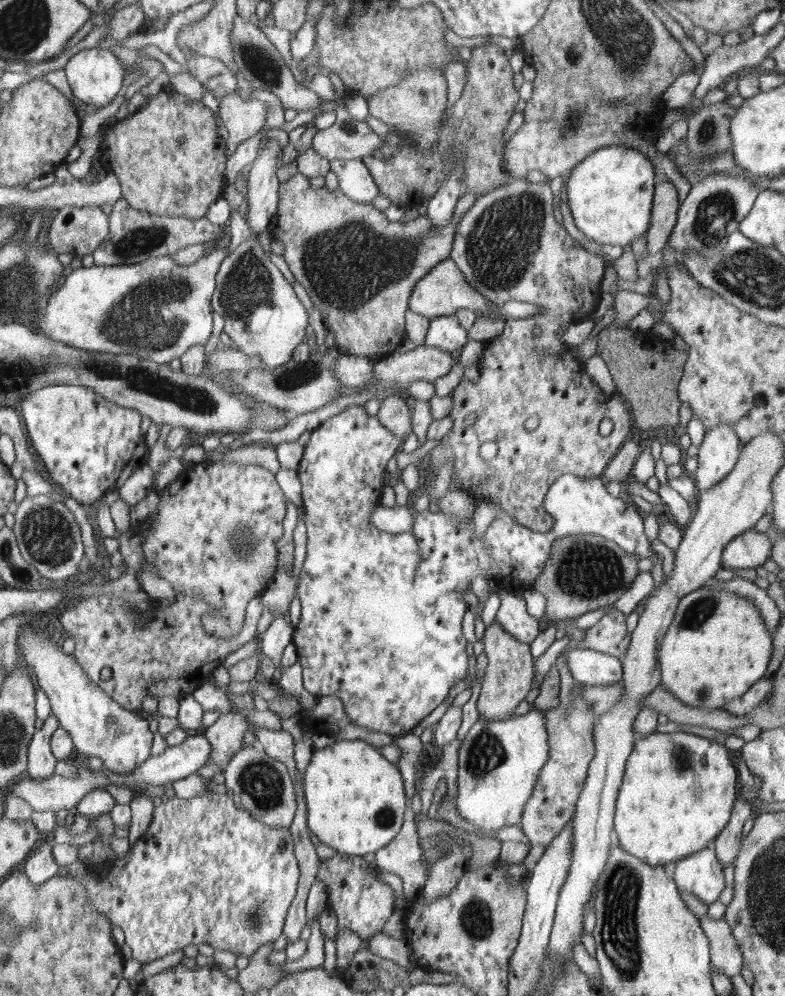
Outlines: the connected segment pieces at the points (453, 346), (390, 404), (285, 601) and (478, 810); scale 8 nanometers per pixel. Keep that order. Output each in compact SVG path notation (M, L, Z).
M454 315L435 317L430 320L426 342L428 346L434 346L456 355L468 341L470 341L468 330L460 326L460 322Z
M396 394L386 397L380 402L377 416L388 429L396 433L396 436L406 437L413 432L410 410L404 399L396 398Z
M284 566L277 570L276 576L268 582L264 594L259 597L263 605L268 608L270 615L284 616L292 604L292 598L297 594L292 568L292 566Z
M532 688L528 714L504 721L478 720L466 734L458 756L458 814L478 828L478 838L494 838L496 830L520 823L544 764L550 759L546 713L534 706L540 688Z

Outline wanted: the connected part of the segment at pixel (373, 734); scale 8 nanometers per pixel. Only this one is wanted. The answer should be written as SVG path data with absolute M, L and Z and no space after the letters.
M317 695L316 703L312 709L301 707L301 727L317 738L328 734L335 738L343 738L344 741L362 741L374 749L395 743L395 737L380 731L365 731L352 724L346 714L346 706L343 700L332 695Z

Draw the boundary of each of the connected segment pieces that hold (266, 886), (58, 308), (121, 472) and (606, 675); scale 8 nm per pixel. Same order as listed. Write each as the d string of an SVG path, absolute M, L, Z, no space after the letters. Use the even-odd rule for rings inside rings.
M205 792L201 796L193 798L162 798L162 803L154 807L154 817L148 825L146 832L133 846L131 846L126 859L126 864L118 876L112 878L112 874L96 874L93 876L73 877L65 867L59 869L57 874L64 878L77 879L84 890L88 892L88 904L92 906L92 910L96 910L99 914L104 914L111 922L111 926L122 928L125 934L125 943L132 950L132 958L136 958L142 965L152 962L157 958L162 958L167 954L174 954L182 950L188 944L208 944L214 949L229 950L236 956L251 957L260 946L275 942L277 938L283 934L283 926L287 920L287 912L291 908L292 900L295 900L296 888L298 884L298 862L296 862L296 853L294 848L294 837L290 836L290 829L286 827L270 827L262 821L256 820L255 817L237 804L237 800L230 793L218 794L218 792Z
M212 249L190 265L180 265L174 256L162 255L132 266L94 265L78 268L66 276L66 282L56 289L48 307L36 316L36 330L52 340L60 340L72 348L88 352L136 355L158 364L180 359L192 346L205 345L212 336L210 296L214 296L219 268L225 260L212 258L212 255L216 252L222 254L222 251Z
M79 385L48 386L31 392L20 402L20 412L26 422L26 431L34 446L36 456L46 466L50 480L70 498L84 507L98 501L108 492L119 490L127 482L134 470L148 465L148 452L142 436L142 416L136 409L115 406L89 387Z
M577 645L570 647L565 657L574 680L585 685L614 686L623 680L623 664L619 657Z

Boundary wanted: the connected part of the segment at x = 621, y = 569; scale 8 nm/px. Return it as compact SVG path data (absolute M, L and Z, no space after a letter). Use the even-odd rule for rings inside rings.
M576 534L555 540L551 558L534 584L534 589L546 598L545 620L578 618L616 602L640 574L640 559L636 554L626 554L615 541L604 536Z

